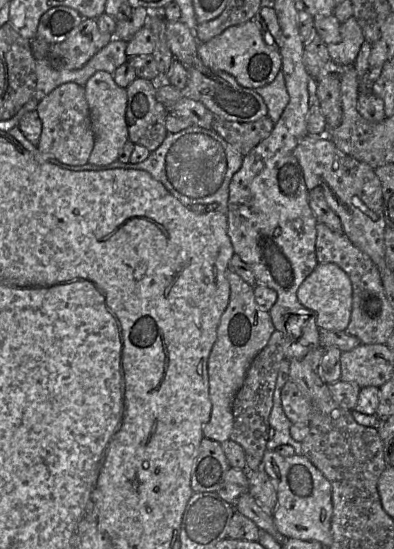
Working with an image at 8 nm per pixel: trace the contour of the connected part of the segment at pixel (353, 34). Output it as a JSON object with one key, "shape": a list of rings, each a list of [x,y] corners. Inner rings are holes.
{"shape":[[[353,16],[340,23],[339,32],[341,41],[327,45],[331,63],[334,66],[352,66],[365,42],[363,32]]]}

